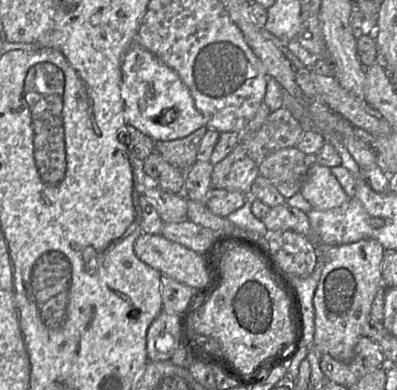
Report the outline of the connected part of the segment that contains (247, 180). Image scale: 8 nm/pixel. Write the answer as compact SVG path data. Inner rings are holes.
M238 142L223 160L213 166L211 188L249 194L258 176L259 164L247 155L242 144Z

